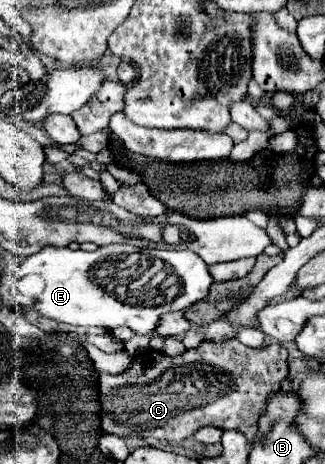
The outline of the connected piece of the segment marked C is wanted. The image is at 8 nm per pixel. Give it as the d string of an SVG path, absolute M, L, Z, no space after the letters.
M231 340L227 344L215 344L215 342L201 342L197 348L193 350L185 350L181 356L175 356L175 358L167 358L165 354L161 352L145 352L145 354L139 354L135 356L133 364L123 372L123 374L105 374L105 372L99 372L99 394L101 396L111 396L111 412L105 412L101 414L101 424L103 424L103 432L105 434L115 434L115 436L123 436L123 438L159 438L159 440L169 440L169 442L181 442L185 438L191 438L193 432L201 426L217 426L221 430L239 430L245 434L247 442L253 444L253 438L257 434L257 422L259 418L263 416L265 408L267 408L267 396L271 392L279 392L281 390L281 382L287 378L287 350L281 346L281 344L271 344L271 346L265 346L265 348L249 348L245 344L241 344L239 340Z

